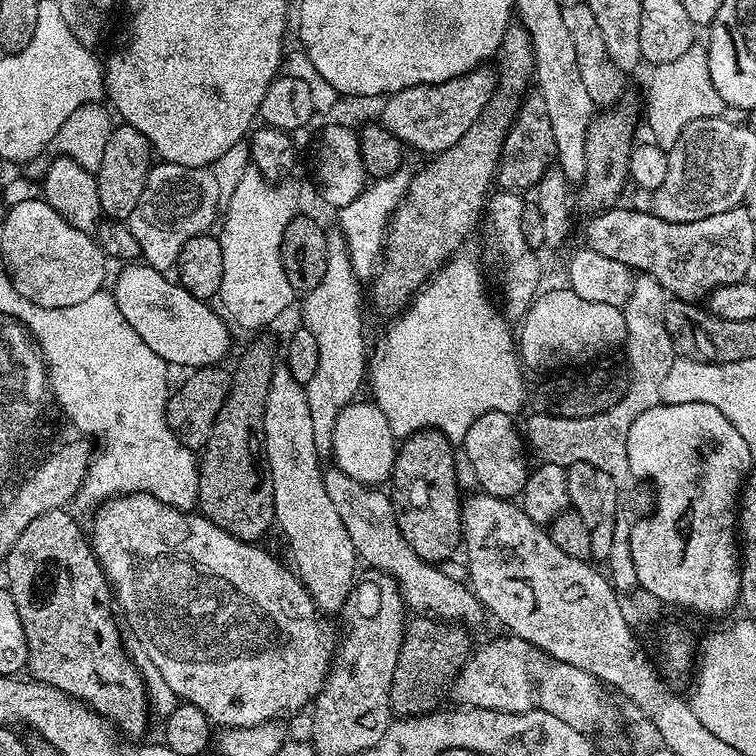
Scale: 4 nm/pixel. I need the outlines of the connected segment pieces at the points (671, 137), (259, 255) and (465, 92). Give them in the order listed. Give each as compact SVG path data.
M694 43L690 46L690 50L686 50L686 54L674 58L674 62L657 64L651 71L652 81L648 84L648 128L652 131L651 139L661 148L665 150L672 148L674 142L678 142L682 130L686 130L686 126L690 122L694 122L698 118L714 118L725 115L726 105L722 94L718 94L718 90L714 90L714 81L710 78L707 43Z
M249 170L242 174L234 194L226 197L226 207L222 212L224 229L218 232L222 246L222 286L218 300L219 303L224 303L225 313L233 312L236 315L236 324L240 328L264 328L267 324L274 323L291 306L294 299L290 278L286 278L286 270L282 266L280 247L282 234L288 223L298 215L298 208L295 190L284 183L288 182L273 186L261 172Z
M481 66L441 84L419 84L393 92L383 101L379 123L409 149L417 148L427 154L445 152L466 134L466 130L470 130L470 126L474 126L474 122L478 122L482 110L486 110L490 98L496 93L498 76L493 69L492 72L488 66Z

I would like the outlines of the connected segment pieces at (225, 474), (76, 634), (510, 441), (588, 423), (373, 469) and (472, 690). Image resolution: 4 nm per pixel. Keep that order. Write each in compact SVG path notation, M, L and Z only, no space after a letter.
M256 340L244 353L240 356L236 368L231 369L232 385L230 386L230 394L226 394L226 402L222 402L222 410L218 410L218 418L214 418L214 430L210 430L210 438L204 443L202 455L198 460L198 471L200 473L200 481L198 482L198 508L208 519L213 520L218 527L226 530L234 538L239 540L247 540L249 542L259 541L259 536L264 536L268 532L268 527L273 527L276 511L274 510L274 486L272 485L272 475L268 469L268 459L264 456L264 415L266 414L266 402L270 394L270 378L273 370L276 369L278 356L272 353L272 348L264 340Z
M55 508L46 514L38 514L38 518L34 518L34 522L30 522L30 526L26 526L26 530L22 530L22 534L18 537L18 542L14 542L14 550L10 550L6 567L8 567L8 583L6 589L14 598L14 603L18 608L18 616L22 622L22 630L25 632L26 650L28 651L27 671L30 673L31 679L41 683L54 686L58 690L62 690L66 694L70 694L74 698L78 698L83 704L94 709L97 714L103 716L105 720L111 722L121 733L129 732L129 737L140 738L144 732L144 727L150 721L150 709L148 707L148 693L144 691L144 677L140 675L139 667L130 657L124 653L124 644L120 641L120 632L116 629L116 620L112 617L112 608L114 612L114 594L110 589L108 578L104 574L100 562L92 553L92 546L89 537L80 529L80 524L75 520L77 517L71 511L64 508Z
M488 411L468 427L462 441L474 474L483 487L481 489L487 495L500 499L517 497L523 491L530 471L530 463L526 460L526 444L513 420L515 419L507 412Z
M640 274L633 279L632 293L622 309L626 318L626 349L632 381L629 384L627 381L619 402L602 414L566 418L537 411L536 416L530 417L526 440L531 451L541 456L539 459L543 463L561 464L568 469L574 462L590 462L590 466L598 466L602 474L610 474L621 493L631 490L634 477L628 447L630 426L634 426L634 418L638 418L638 414L646 414L646 410L662 403L666 373L678 358L676 348L670 342L670 334L666 334L666 306L669 299L669 293L654 278Z
M355 400L340 411L330 437L335 465L360 484L378 486L391 477L396 460L398 442L390 430L386 416L374 402Z
M503 634L497 640L473 651L456 675L450 687L461 705L470 708L489 708L495 712L529 712L534 706L537 681L532 680L532 655L530 642L511 634Z

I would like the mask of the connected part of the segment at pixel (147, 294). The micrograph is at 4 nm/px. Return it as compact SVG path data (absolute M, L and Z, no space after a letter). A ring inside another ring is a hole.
M136 262L125 263L121 268L124 269L117 274L116 288L114 287L118 310L122 310L122 318L126 318L126 322L134 326L134 334L138 334L138 338L142 338L142 342L146 342L146 346L150 346L150 350L158 354L158 358L162 358L169 366L177 364L180 368L188 368L184 370L216 366L223 361L220 359L227 354L228 347L232 344L232 336L224 325L225 317L219 311L216 313L211 308L211 303L194 298L178 282L168 284L169 277L153 268Z

